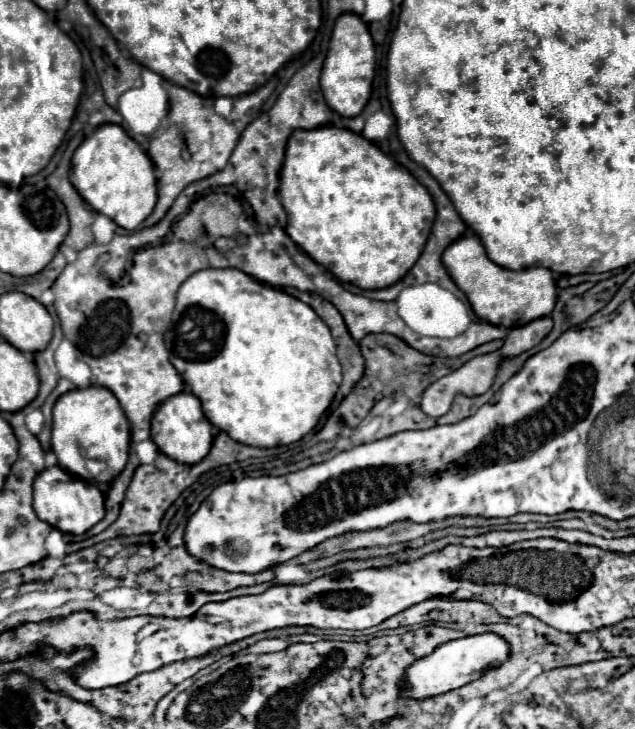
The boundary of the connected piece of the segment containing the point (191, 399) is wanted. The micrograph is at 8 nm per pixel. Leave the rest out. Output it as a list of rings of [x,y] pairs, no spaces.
[[[190,392],[174,394],[166,402],[162,402],[152,418],[152,442],[158,446],[162,454],[180,464],[200,462],[210,450],[212,438],[214,438],[214,426],[204,418],[200,400]]]

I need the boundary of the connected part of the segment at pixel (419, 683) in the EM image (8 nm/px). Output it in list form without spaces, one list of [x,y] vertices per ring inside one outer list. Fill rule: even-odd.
[[[488,632],[488,634],[450,640],[440,644],[432,654],[412,662],[404,670],[402,680],[398,682],[398,690],[402,698],[410,698],[410,700],[424,700],[430,696],[438,696],[480,678],[484,670],[490,670],[492,666],[500,666],[504,658],[508,658],[508,642],[496,634]]]

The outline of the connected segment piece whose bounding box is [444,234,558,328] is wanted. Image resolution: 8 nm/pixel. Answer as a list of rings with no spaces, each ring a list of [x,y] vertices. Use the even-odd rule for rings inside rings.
[[[462,236],[448,250],[444,250],[444,266],[460,290],[468,296],[474,314],[490,324],[512,328],[522,326],[530,320],[550,316],[556,304],[556,280],[548,268],[526,268],[518,272],[508,272],[506,268],[494,264],[478,240],[478,236]]]

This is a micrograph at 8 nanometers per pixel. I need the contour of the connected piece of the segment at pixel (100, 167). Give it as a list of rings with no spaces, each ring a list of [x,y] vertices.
[[[118,124],[96,128],[94,134],[76,148],[72,156],[70,182],[96,212],[106,214],[126,230],[134,230],[142,224],[152,214],[158,200],[152,160]]]

